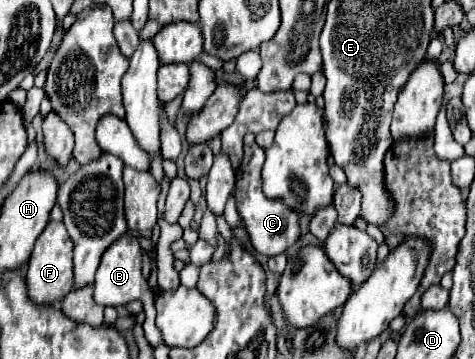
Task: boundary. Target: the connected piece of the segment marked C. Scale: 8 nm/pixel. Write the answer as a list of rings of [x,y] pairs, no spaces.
[[[257,144],[245,146],[245,156],[241,160],[241,166],[237,168],[237,210],[243,218],[243,224],[249,232],[251,244],[259,254],[275,256],[285,252],[297,238],[299,238],[299,214],[285,206],[281,198],[267,198],[261,188],[261,166],[265,162],[265,150]]]

